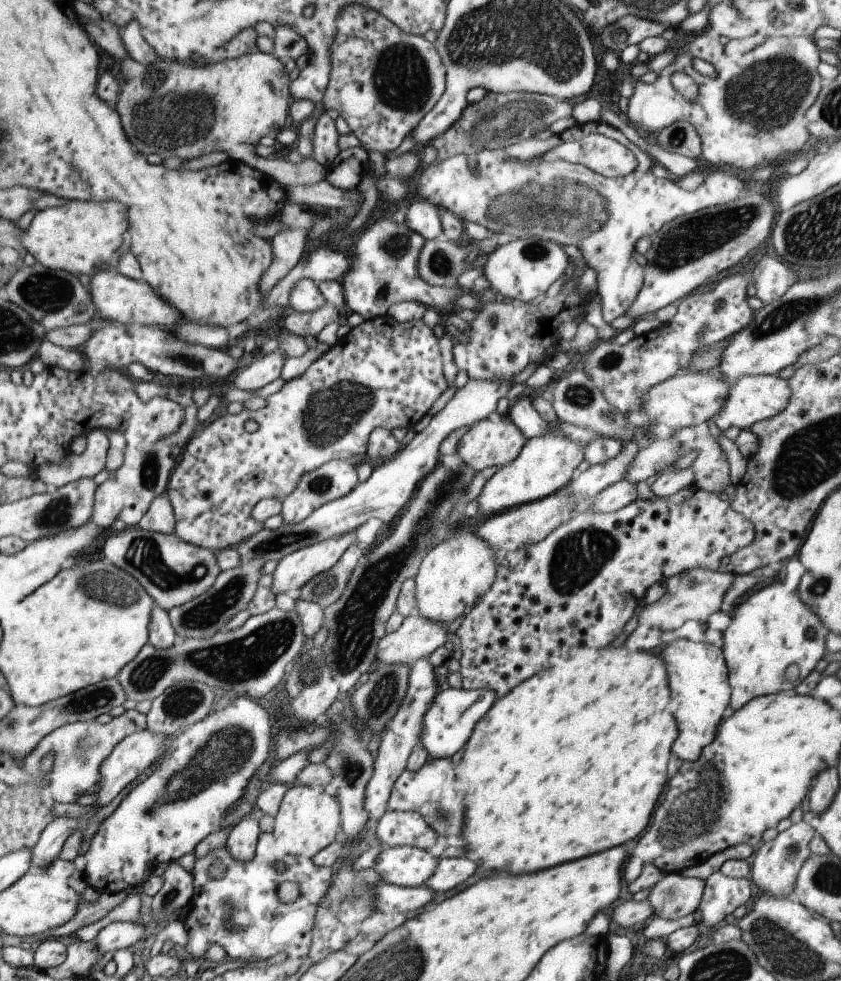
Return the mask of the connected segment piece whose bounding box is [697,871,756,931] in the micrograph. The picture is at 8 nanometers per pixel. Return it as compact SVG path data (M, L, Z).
M717 871L705 880L705 889L697 910L700 912L698 925L708 931L717 928L728 914L738 906L751 904L756 889L751 879L735 879Z

